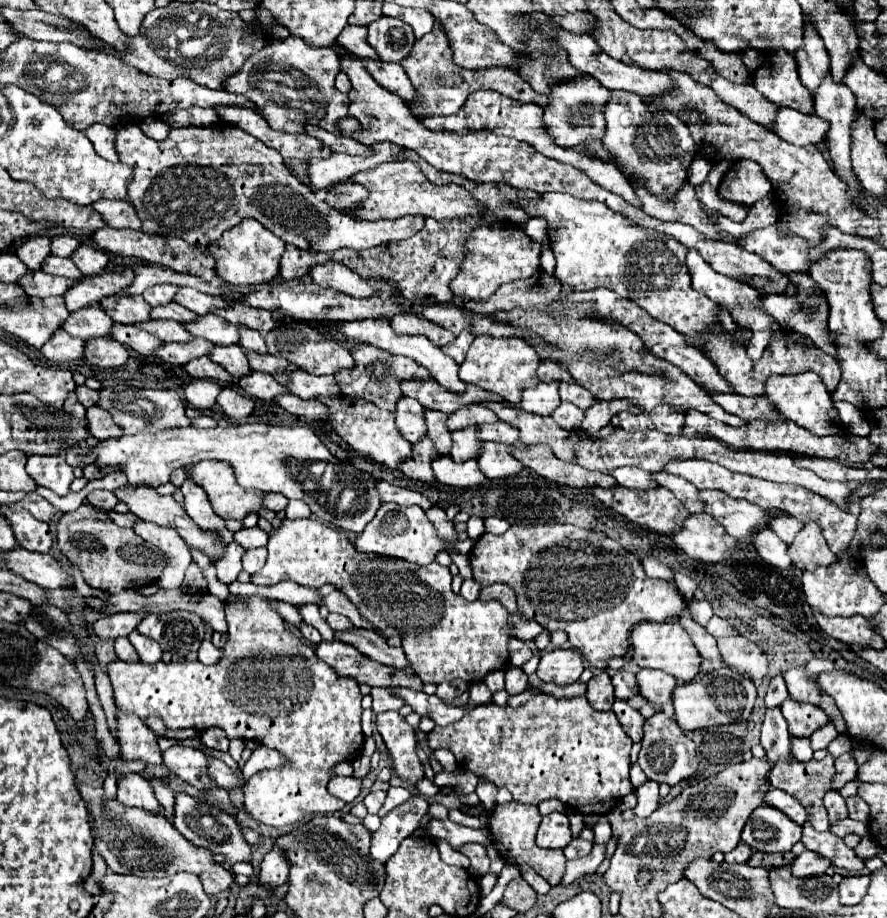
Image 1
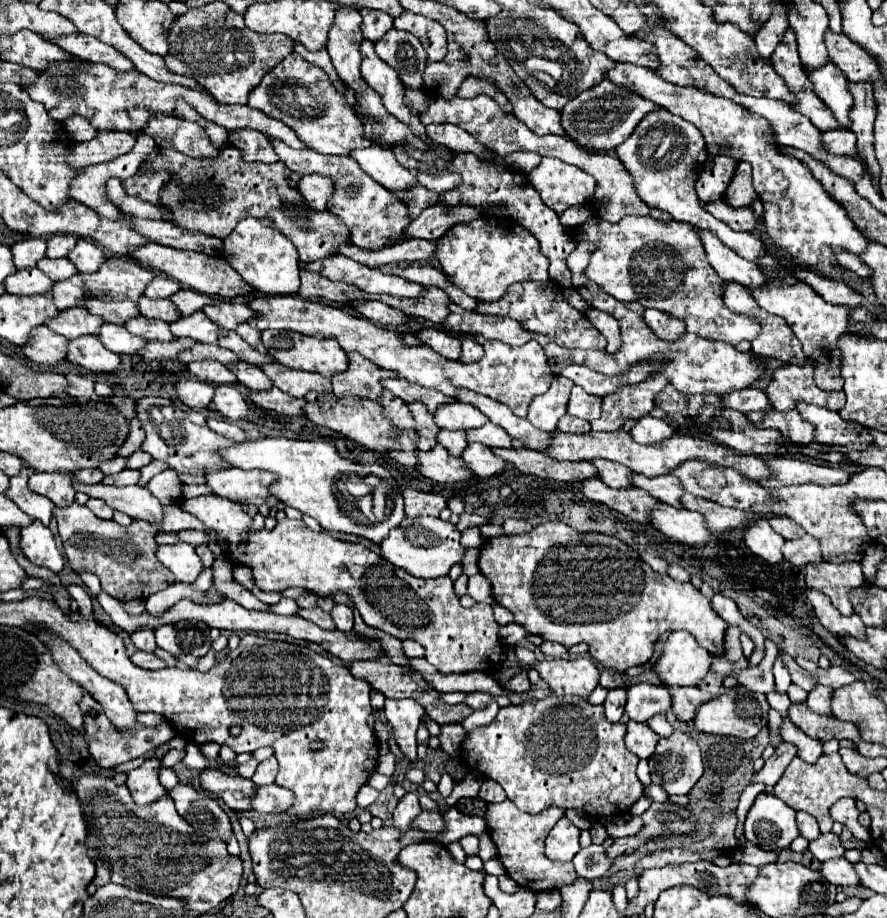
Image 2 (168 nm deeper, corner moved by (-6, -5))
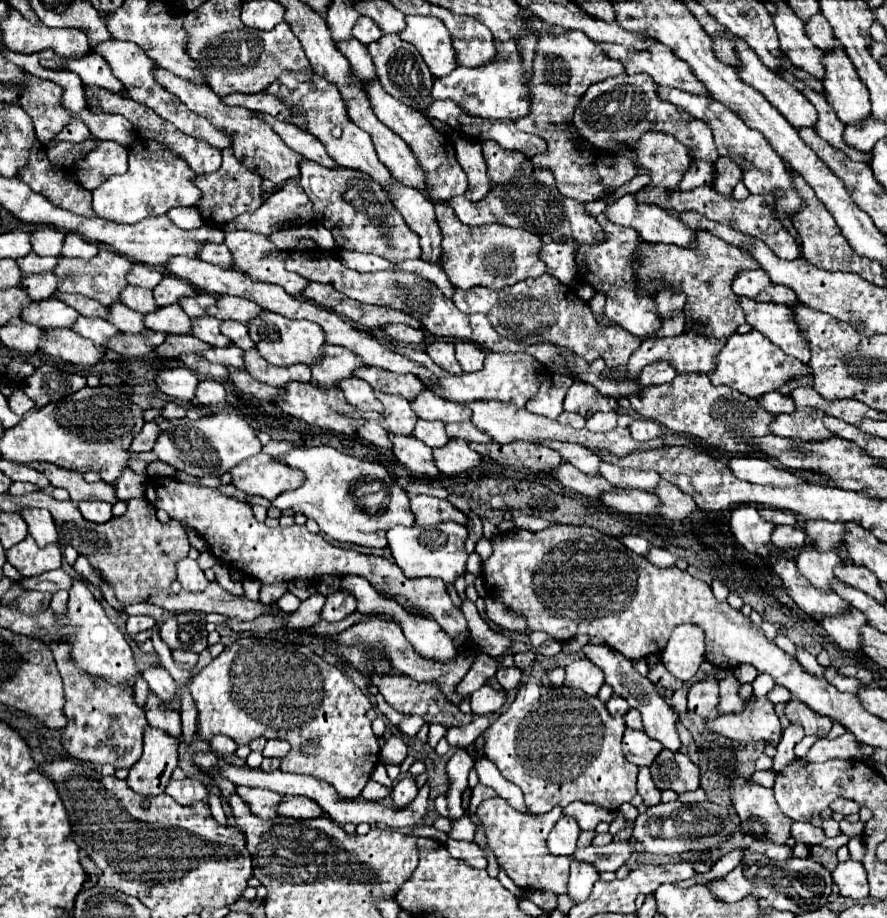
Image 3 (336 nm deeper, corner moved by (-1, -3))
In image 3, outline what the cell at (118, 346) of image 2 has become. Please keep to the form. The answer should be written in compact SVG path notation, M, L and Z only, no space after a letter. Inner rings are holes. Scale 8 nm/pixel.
M82 315L74 321L72 329L78 335L82 335L86 339L92 339L98 345L106 345L106 341L110 337L114 337L114 333L118 333L118 329L112 323L108 323L104 319L98 319L98 317L92 319L92 317L82 317Z

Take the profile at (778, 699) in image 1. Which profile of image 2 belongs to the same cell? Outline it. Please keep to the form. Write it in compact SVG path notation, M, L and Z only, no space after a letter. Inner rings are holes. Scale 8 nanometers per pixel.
M775 661L773 673L775 673L775 689L779 693L785 693L789 689L789 685L791 685L791 677L789 677L787 669L781 665L781 661Z

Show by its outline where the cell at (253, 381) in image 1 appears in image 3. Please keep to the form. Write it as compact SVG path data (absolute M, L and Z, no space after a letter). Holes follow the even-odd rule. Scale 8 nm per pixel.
M228 345L228 347L210 347L202 353L210 363L220 363L226 367L244 367L242 365L242 349Z

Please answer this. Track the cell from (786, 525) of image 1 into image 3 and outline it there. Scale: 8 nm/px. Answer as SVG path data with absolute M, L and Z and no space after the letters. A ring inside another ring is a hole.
M762 507L760 515L774 525L796 525L796 517L790 511L778 511L778 509L772 509L772 507Z

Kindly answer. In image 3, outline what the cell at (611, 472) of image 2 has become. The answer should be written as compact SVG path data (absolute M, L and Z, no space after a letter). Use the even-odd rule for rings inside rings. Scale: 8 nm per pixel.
M546 439L546 441L538 441L540 445L546 445L550 449L554 449L558 455L562 455L564 461L572 463L574 467L578 467L580 471L588 473L588 475L598 475L598 463L600 463L600 457L594 455L590 449L582 447L582 445L576 445L576 443L566 443L566 441L552 441L552 439Z

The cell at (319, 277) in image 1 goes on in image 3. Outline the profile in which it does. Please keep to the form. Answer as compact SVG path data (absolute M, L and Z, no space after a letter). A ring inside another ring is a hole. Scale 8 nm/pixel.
M390 325L390 327L386 327L384 335L388 335L394 341L408 343L408 345L420 345L426 341L426 333L422 329L412 329L406 325Z

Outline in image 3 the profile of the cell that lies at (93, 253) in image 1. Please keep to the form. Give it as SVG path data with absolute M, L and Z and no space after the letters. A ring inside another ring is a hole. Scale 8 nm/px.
M68 233L64 239L64 247L62 247L62 255L64 257L80 257L80 259L92 259L98 253L98 247L86 239L82 239L80 235Z

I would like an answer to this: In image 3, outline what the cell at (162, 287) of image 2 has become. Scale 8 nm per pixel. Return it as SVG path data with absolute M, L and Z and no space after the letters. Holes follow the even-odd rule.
M134 263L132 269L130 269L128 275L126 275L126 281L128 281L130 285L138 285L138 287L146 287L146 289L154 289L154 287L160 283L162 277L164 277L164 275L162 275L160 271L150 269L150 267L144 265L144 263Z

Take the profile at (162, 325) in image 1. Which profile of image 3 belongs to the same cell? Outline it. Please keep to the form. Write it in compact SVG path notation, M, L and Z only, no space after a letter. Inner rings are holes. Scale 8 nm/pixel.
M114 301L110 305L110 313L106 317L106 321L110 321L122 333L142 333L146 329L142 319L144 319L142 313L130 311L130 307L126 307L120 301Z

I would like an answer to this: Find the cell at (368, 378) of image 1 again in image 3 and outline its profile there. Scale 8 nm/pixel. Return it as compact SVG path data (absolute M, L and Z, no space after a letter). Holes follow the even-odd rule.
M324 345L322 359L310 367L312 369L310 383L322 385L322 387L334 387L340 379L350 377L352 371L363 366L365 365L362 361L354 353L346 351L344 347Z

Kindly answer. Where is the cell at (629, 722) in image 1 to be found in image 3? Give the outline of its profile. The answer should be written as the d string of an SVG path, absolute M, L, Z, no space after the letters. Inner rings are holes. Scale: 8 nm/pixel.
M628 729L624 733L622 751L630 763L634 763L638 767L650 767L654 763L654 759L658 757L658 753L662 751L662 745L658 741L650 739L644 731Z

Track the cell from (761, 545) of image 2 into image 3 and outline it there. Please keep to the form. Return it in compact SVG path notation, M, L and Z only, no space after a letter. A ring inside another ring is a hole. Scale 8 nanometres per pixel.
M742 505L732 511L730 531L738 539L738 543L756 555L768 555L766 543L770 541L774 525L764 521L754 505Z

